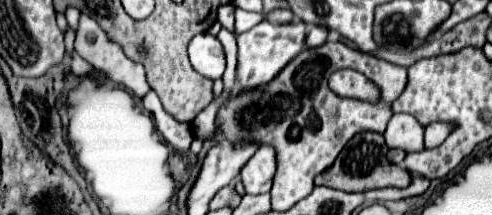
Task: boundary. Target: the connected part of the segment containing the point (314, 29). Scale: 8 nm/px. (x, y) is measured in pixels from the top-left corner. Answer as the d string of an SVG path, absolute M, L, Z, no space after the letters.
M308 24L308 36L306 36L306 46L318 46L324 44L328 38L330 30L326 30L326 26L316 26L316 24Z

